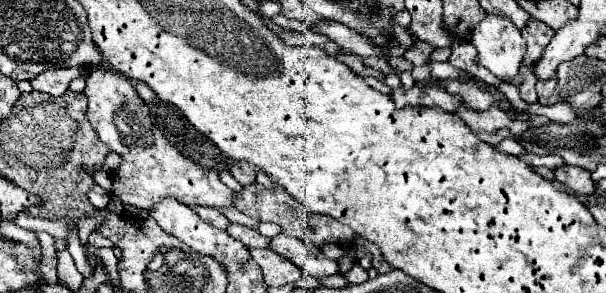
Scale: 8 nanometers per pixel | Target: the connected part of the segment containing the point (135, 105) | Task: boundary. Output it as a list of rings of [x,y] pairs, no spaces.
[[[109,68],[91,72],[87,78],[85,96],[89,98],[87,120],[95,128],[97,136],[101,138],[101,142],[109,146],[109,150],[123,156],[123,164],[115,170],[113,176],[115,196],[119,196],[123,204],[151,210],[153,204],[161,202],[161,198],[175,198],[177,202],[187,206],[195,204],[207,204],[215,208],[233,206],[237,194],[219,180],[219,174],[201,168],[199,164],[179,154],[167,142],[163,132],[153,126],[149,108],[139,98],[129,78],[111,72]]]

